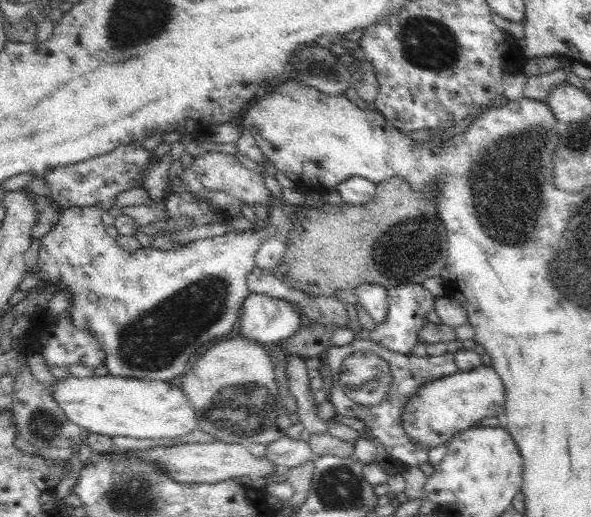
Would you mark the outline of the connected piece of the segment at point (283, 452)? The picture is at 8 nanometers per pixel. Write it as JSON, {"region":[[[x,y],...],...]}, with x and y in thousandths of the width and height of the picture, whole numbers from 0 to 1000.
{"region":[[[484,839],[469,847],[465,855],[455,855],[448,867],[450,886],[472,901],[499,905],[516,897],[519,890],[531,886],[526,865],[509,851],[496,851]]]}

